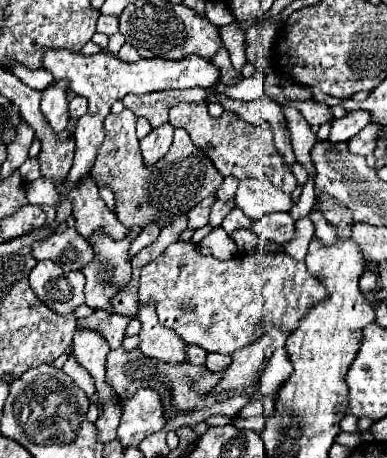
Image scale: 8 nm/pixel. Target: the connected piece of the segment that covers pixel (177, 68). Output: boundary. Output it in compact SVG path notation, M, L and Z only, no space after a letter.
M53 49L45 51L43 67L53 73L55 81L67 79L69 89L81 97L87 97L89 111L77 121L75 129L75 161L67 175L67 183L75 185L79 179L85 177L85 173L91 169L95 155L101 147L101 141L105 137L103 133L103 119L111 113L111 105L125 95L143 95L153 91L167 91L167 89L189 89L189 87L203 87L209 89L219 79L219 69L201 59L201 57L187 57L185 61L165 61L165 59L139 59L135 63L121 61L113 53L97 53L91 57L85 57L81 53L69 53L65 49Z

